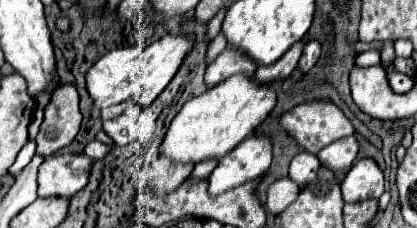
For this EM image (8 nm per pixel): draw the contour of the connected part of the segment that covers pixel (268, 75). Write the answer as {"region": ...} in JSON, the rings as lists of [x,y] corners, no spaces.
{"region":[[[305,39],[299,41],[297,45],[293,45],[293,49],[289,49],[289,53],[285,53],[285,57],[281,57],[281,61],[277,61],[277,65],[269,65],[265,69],[257,69],[255,71],[255,79],[257,81],[265,81],[265,83],[273,83],[273,81],[279,81],[279,79],[285,79],[299,63],[299,57],[301,57],[301,51],[305,47]]]}

